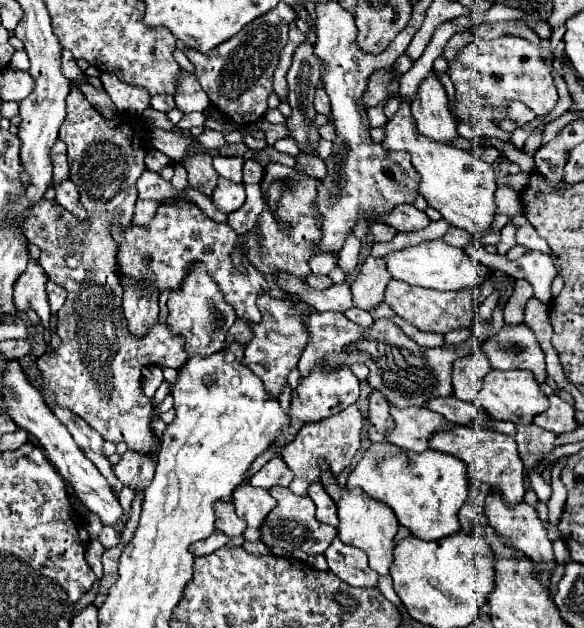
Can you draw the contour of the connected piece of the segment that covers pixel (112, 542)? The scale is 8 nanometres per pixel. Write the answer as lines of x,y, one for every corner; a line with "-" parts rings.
105,525
105,527
101,529
101,533
99,533
99,537
97,537
97,539
101,541
101,545
105,545
105,549
119,545
119,535
117,535
117,533
115,533
115,529
113,529
113,527
109,527
109,525

